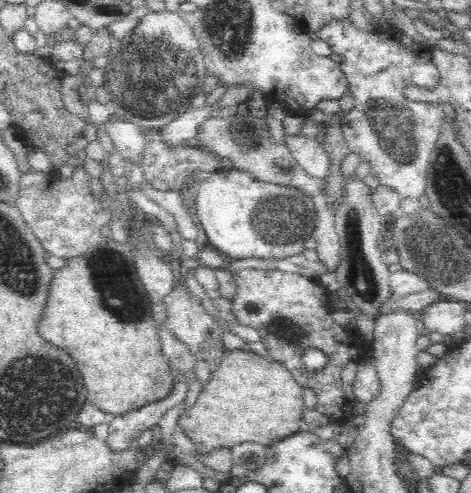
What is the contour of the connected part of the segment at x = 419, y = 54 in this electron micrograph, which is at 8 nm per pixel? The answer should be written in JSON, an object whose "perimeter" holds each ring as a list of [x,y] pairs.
{"perimeter":[[[348,18],[328,23],[316,32],[316,37],[328,42],[332,46],[332,51],[341,55],[340,67],[355,99],[353,108],[348,112],[342,112],[343,137],[349,150],[356,153],[361,161],[366,161],[370,165],[369,173],[378,180],[379,185],[394,191],[400,201],[420,201],[420,197],[424,197],[425,193],[429,155],[438,139],[440,124],[445,117],[440,105],[410,101],[403,94],[403,89],[412,85],[422,89],[434,89],[438,85],[440,74],[431,62],[429,47],[415,42],[399,29],[360,31]]]}

